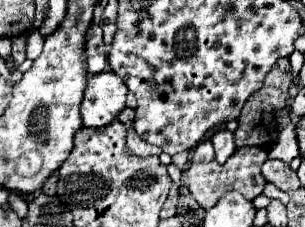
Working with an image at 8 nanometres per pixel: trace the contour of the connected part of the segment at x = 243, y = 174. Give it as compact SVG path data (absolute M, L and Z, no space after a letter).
M245 146L245 148L239 148L225 164L219 164L217 160L193 162L187 170L189 190L203 208L211 208L211 204L215 204L215 200L219 200L223 196L223 192L229 192L229 190L237 190L247 200L253 200L255 196L259 196L263 192L263 186L265 186L265 178L261 174L263 160L267 160L267 150L263 150L259 146Z

